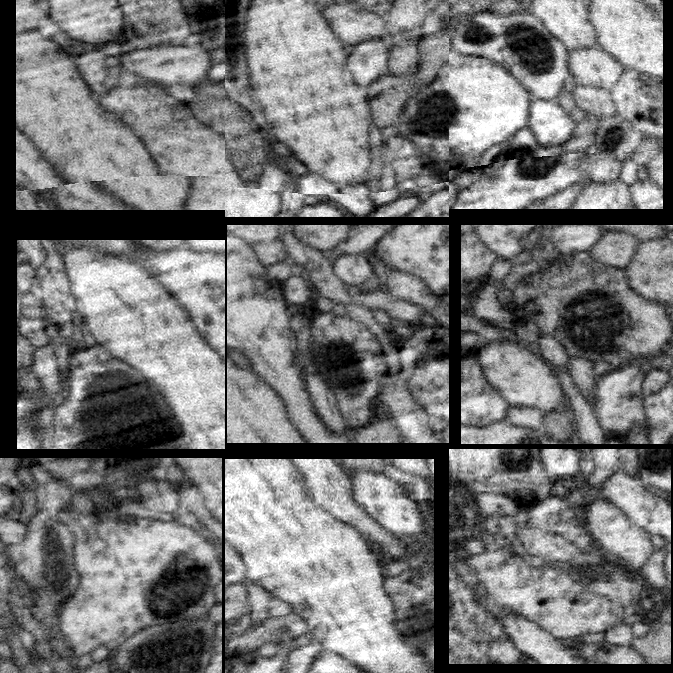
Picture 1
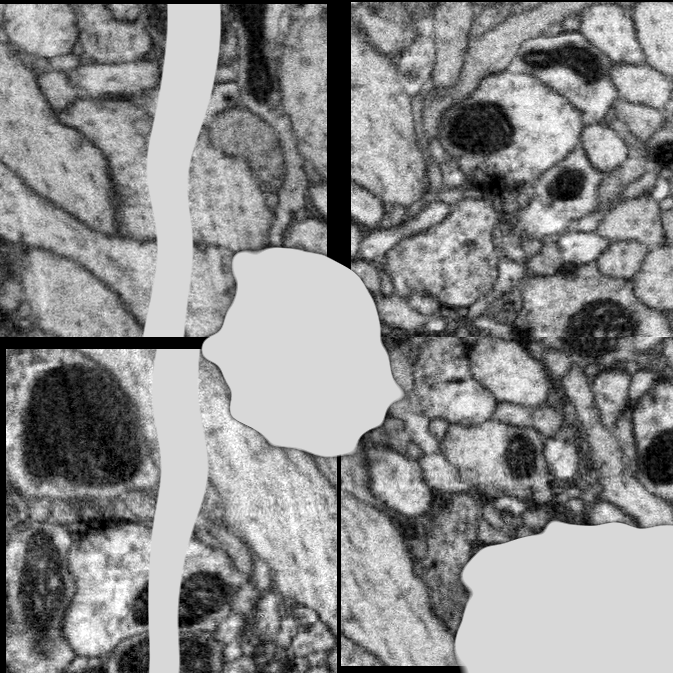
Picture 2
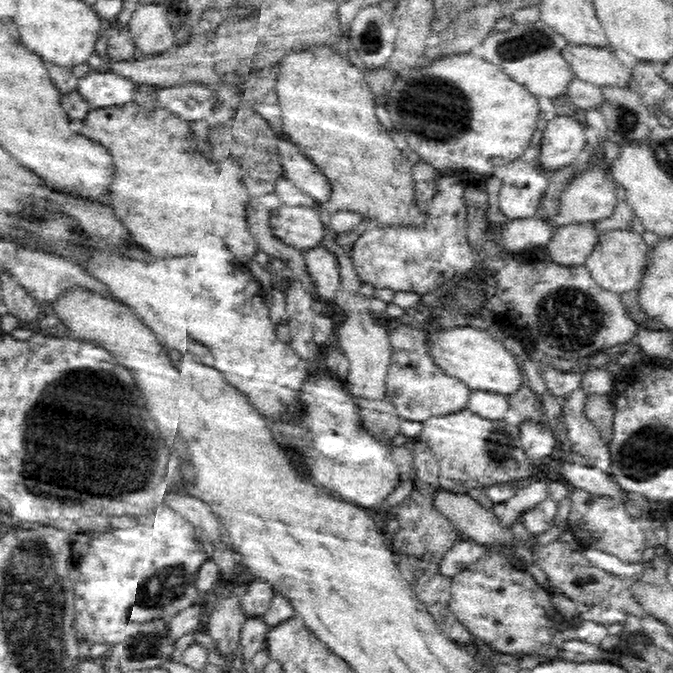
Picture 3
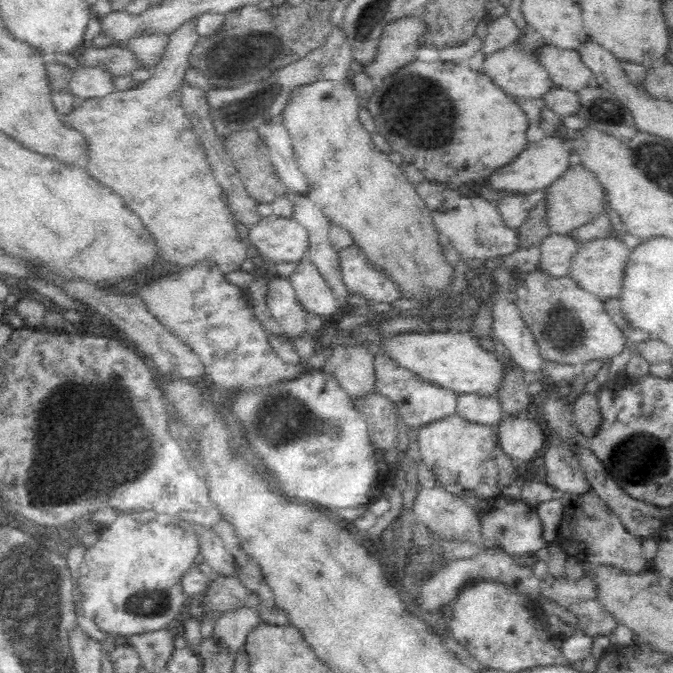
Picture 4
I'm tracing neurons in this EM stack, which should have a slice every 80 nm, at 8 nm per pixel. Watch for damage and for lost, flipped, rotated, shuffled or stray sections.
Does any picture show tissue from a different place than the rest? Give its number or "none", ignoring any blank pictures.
none

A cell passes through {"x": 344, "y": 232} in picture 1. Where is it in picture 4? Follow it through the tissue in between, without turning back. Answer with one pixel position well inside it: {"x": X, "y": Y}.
{"x": 275, "y": 240}

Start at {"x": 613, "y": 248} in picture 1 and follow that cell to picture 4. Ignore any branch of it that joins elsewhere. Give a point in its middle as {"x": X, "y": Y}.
{"x": 556, "y": 254}

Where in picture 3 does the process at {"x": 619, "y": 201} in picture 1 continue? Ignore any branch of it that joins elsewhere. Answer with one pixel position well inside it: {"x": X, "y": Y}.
{"x": 593, "y": 199}

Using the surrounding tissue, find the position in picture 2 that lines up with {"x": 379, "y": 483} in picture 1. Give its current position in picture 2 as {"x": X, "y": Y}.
{"x": 403, "y": 469}

